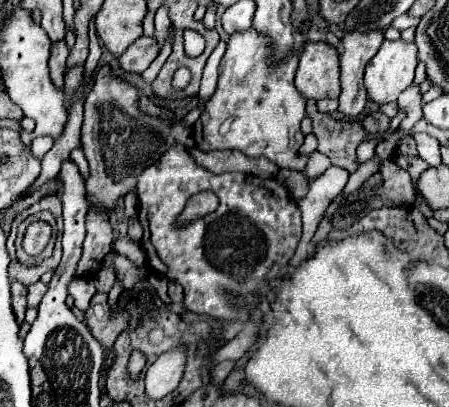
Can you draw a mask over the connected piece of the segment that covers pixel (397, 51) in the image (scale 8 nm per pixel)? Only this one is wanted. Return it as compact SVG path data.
M384 40L376 56L366 64L364 86L376 102L396 102L398 96L412 84L418 66L418 48L414 42Z

